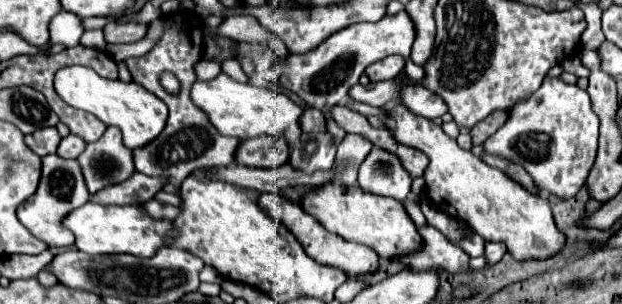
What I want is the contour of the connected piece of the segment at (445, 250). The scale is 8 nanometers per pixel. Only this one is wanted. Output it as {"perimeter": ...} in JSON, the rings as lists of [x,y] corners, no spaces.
{"perimeter":[[[420,226],[418,228],[424,246],[420,250],[414,250],[406,256],[394,258],[396,262],[402,262],[414,270],[426,270],[426,268],[440,268],[446,272],[462,272],[468,270],[468,254],[460,246],[454,246],[446,240],[446,236],[436,230],[434,226]]]}

